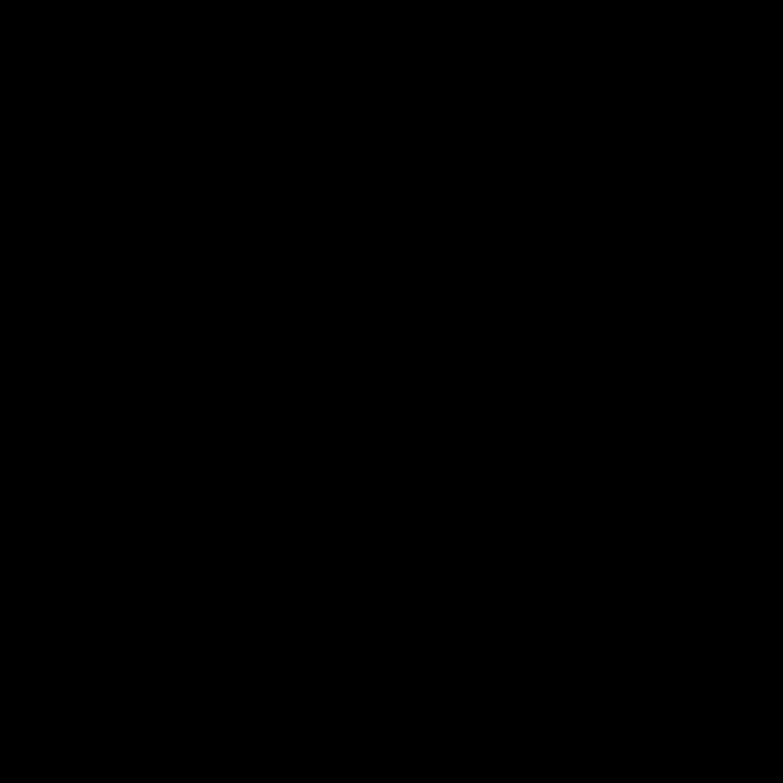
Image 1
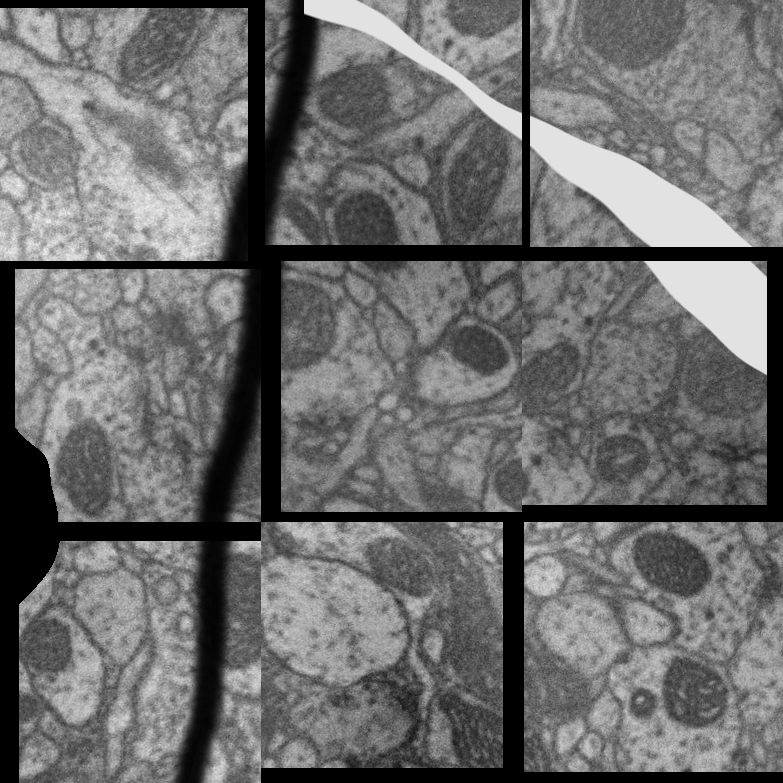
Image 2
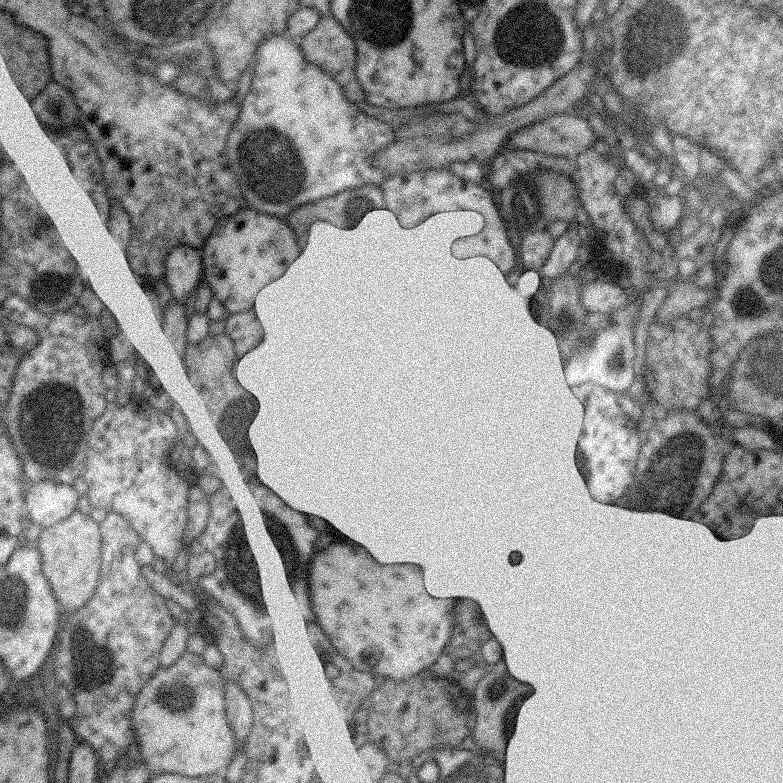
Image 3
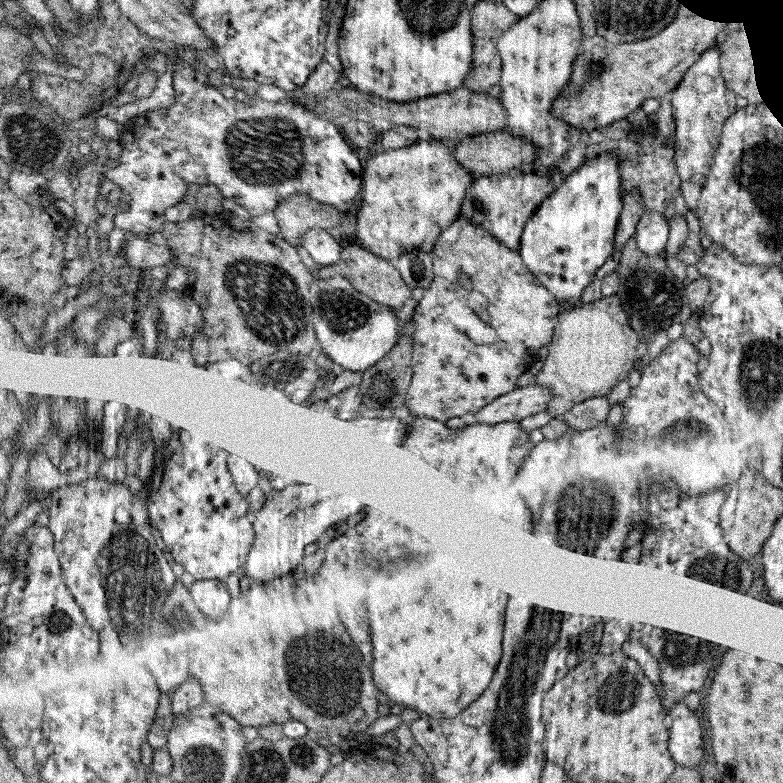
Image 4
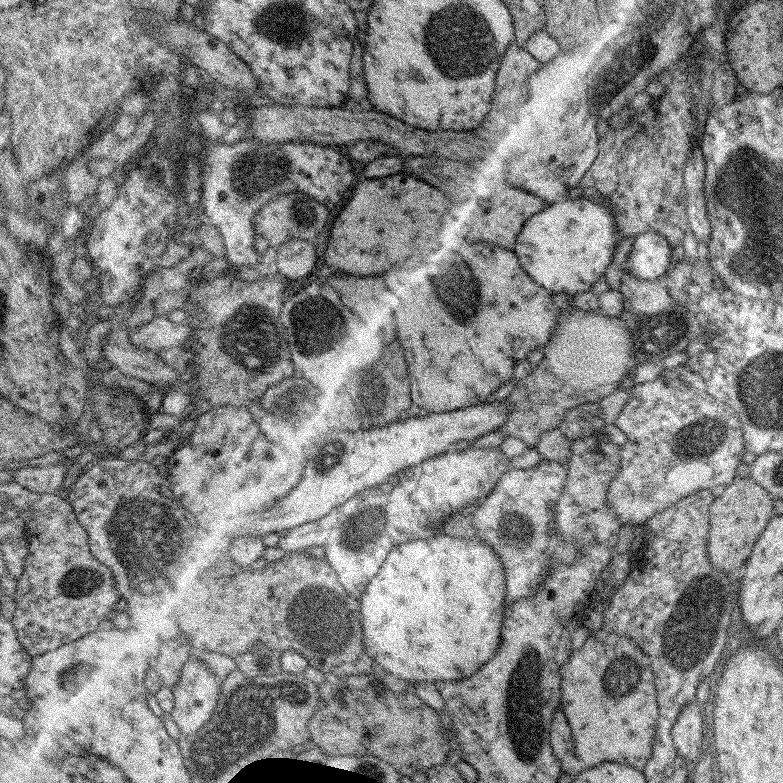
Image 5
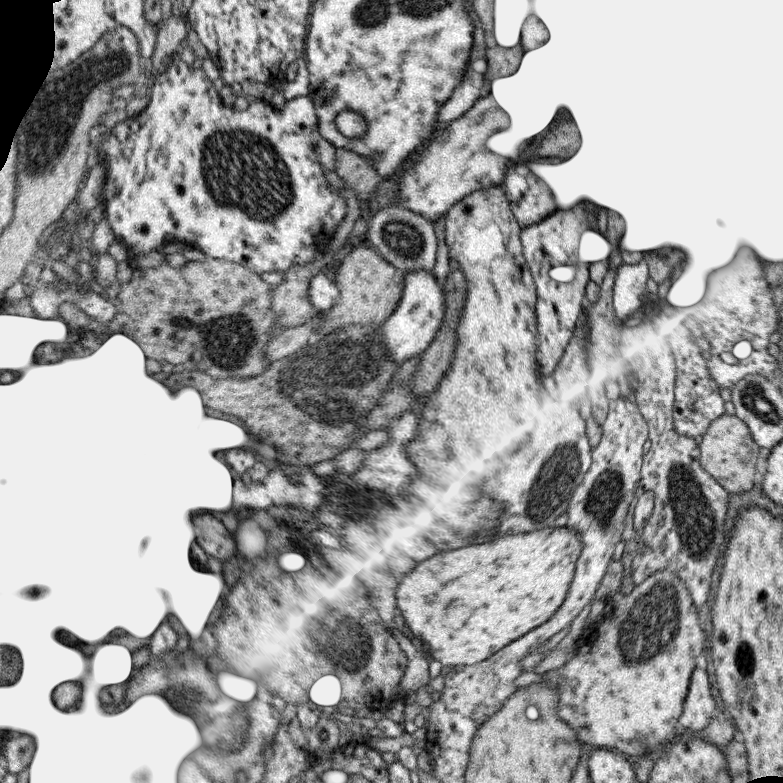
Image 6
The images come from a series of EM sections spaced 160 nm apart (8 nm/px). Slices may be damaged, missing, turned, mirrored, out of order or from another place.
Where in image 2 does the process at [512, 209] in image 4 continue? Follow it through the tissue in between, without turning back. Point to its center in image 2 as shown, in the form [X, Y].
[287, 233]

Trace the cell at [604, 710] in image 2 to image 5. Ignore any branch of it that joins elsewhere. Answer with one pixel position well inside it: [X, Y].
[176, 653]

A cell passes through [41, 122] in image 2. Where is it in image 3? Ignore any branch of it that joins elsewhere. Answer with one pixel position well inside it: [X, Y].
[56, 108]

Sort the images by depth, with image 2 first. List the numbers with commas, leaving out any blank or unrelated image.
2, 3, 5, 4, 6

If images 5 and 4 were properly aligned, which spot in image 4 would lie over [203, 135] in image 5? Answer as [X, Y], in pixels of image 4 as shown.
[206, 115]

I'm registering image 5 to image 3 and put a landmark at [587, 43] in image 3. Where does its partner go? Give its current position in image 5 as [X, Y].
[223, 29]

